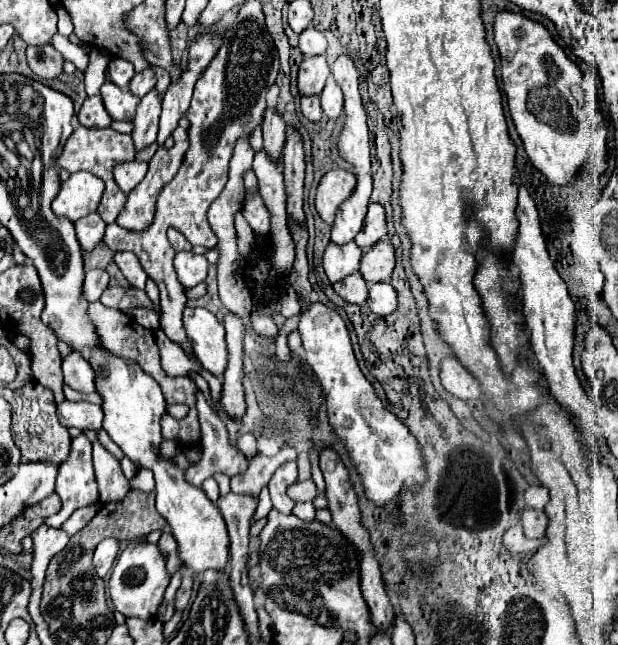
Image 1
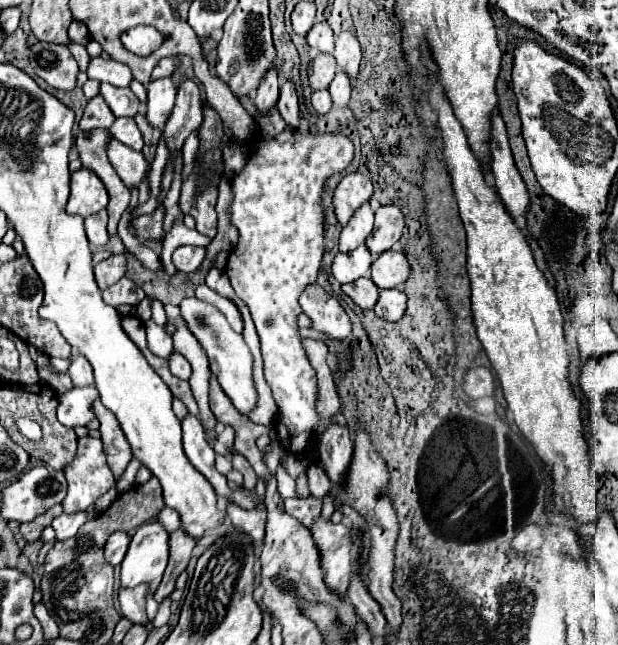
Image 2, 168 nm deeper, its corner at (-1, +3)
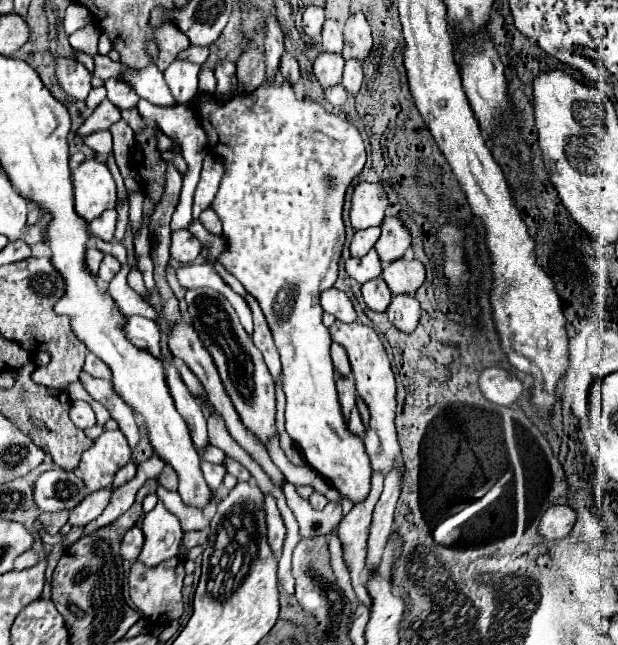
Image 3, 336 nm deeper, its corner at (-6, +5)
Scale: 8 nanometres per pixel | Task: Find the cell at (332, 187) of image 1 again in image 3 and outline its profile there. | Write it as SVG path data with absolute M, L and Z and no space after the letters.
M360 182L352 194L350 222L354 230L364 230L370 226L380 226L384 212L388 208L388 198L380 182Z

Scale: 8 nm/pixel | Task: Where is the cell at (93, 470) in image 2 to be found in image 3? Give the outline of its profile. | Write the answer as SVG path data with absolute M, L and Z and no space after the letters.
M106 430L90 450L82 454L78 472L82 472L82 480L86 482L88 492L104 488L110 484L114 472L120 466L130 462L132 450L126 442L126 436L118 430Z

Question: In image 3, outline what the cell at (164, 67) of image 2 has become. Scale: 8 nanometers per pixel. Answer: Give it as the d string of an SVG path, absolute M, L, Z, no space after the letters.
M190 46L190 48L186 48L186 52L182 52L178 58L194 60L196 64L200 64L200 66L202 66L202 64L206 62L208 54L210 54L210 48L208 48L208 46Z

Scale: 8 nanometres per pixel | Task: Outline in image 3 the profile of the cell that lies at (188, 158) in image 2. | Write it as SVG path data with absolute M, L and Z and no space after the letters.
M146 100L138 102L138 114L146 120L146 122L154 122L156 128L166 134L182 152L184 160L188 162L188 174L184 176L184 186L182 186L182 194L180 194L180 202L178 208L172 216L172 228L188 228L190 220L192 220L192 200L194 200L194 190L200 178L200 168L202 168L202 160L208 154L208 144L206 144L206 132L202 130L194 110L188 104L180 104L180 110L168 110L168 108L158 108Z

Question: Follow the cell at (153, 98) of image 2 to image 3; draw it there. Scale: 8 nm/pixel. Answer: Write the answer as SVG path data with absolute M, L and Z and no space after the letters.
M174 60L174 64L170 64L170 68L164 72L176 104L188 104L198 92L198 70L200 66L194 62Z

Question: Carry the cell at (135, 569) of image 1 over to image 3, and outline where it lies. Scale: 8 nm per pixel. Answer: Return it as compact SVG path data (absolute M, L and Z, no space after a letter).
M158 502L142 520L142 532L146 536L144 548L138 556L146 566L160 564L166 558L178 556L180 546L180 522L178 518Z

